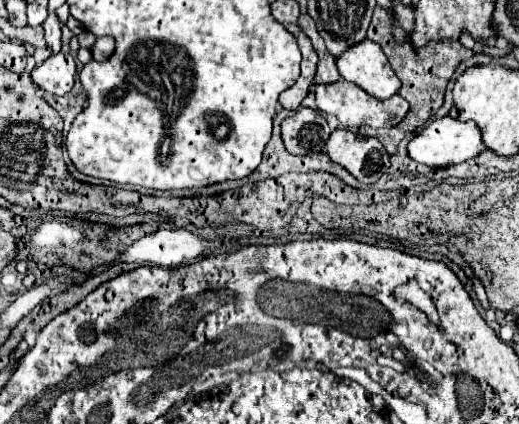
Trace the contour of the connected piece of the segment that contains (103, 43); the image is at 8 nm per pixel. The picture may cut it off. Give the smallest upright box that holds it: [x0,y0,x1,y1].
[91,36,115,62]

